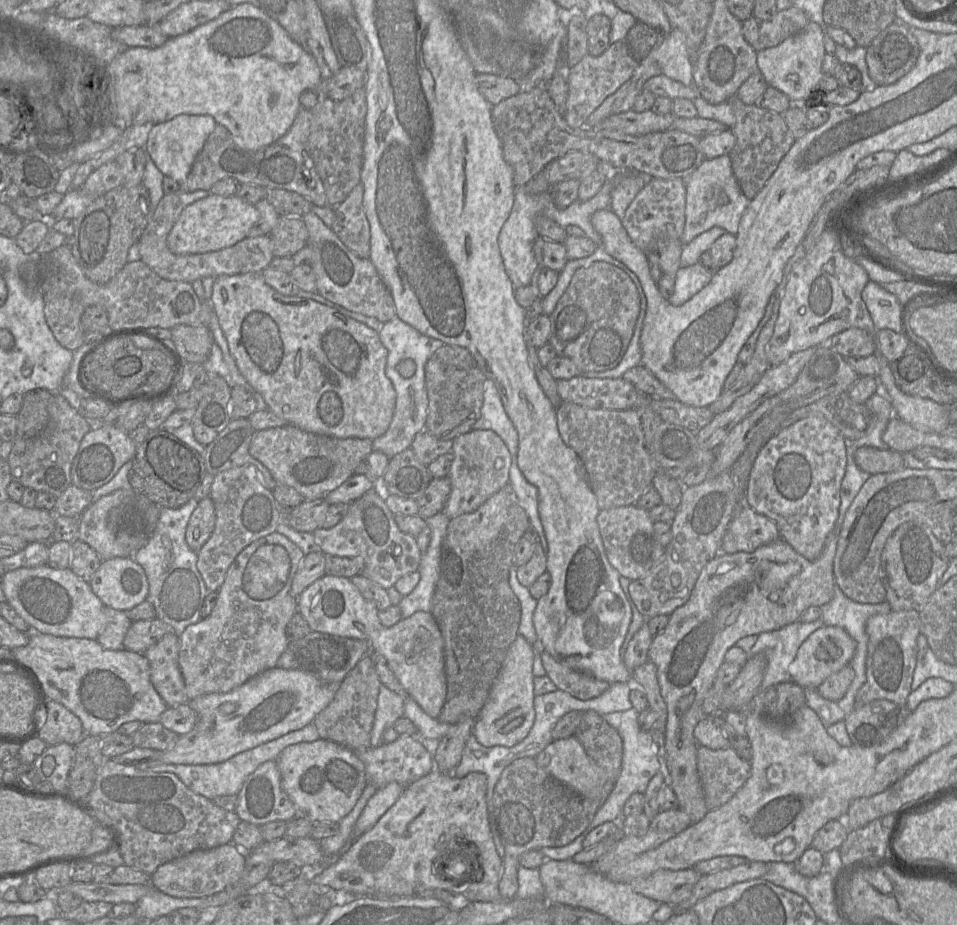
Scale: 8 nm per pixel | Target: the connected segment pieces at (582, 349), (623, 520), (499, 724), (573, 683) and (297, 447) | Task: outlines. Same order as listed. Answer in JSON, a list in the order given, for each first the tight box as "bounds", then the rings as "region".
[{"bounds":[549,261,640,374],"region":[[[596,261],[578,269],[549,316],[549,343],[557,356],[568,357],[582,374],[615,368],[622,360],[640,312],[636,285],[621,268]]]},{"bounds":[597,504,665,580],"region":[[[636,504],[600,510],[597,516],[601,538],[609,563],[625,578],[638,580],[646,577],[665,553],[654,532],[654,522],[648,510]]]},{"bounds":[473,634,535,747],"region":[[[518,634],[505,656],[490,694],[475,720],[473,734],[485,746],[512,747],[521,742],[531,730],[535,720],[533,660],[535,646]]]},{"bounds":[541,650,610,700],"region":[[[542,650],[541,656],[546,675],[550,680],[558,689],[575,698],[589,700],[598,697],[610,686],[610,683],[606,681],[560,663],[547,651]]]},{"bounds":[249,425,373,500],"region":[[[293,425],[255,431],[249,454],[260,461],[271,473],[277,484],[297,490],[304,500],[323,499],[355,474],[360,462],[373,451],[373,440],[360,438],[335,438],[307,432]]]}]

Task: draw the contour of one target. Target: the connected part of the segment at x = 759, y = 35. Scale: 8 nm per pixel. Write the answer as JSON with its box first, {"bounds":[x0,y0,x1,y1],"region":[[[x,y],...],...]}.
{"bounds":[742,6,810,52],"region":[[[796,6],[778,11],[771,20],[760,20],[753,15],[742,22],[745,40],[758,52],[779,45],[802,31],[810,20]]]}

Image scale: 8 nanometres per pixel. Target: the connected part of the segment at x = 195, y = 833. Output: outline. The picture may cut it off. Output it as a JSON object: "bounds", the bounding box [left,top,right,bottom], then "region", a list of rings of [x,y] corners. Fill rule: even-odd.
{"bounds":[85,759,242,875],"region":[[[111,759],[104,761],[85,801],[114,833],[124,865],[149,875],[160,865],[192,851],[210,850],[231,843],[242,821],[235,812],[224,810],[204,796],[193,793],[173,773],[141,770],[135,765],[118,764]]]}

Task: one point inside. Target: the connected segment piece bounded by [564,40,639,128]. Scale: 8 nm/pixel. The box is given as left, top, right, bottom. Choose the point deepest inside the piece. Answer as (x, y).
(593, 78)

